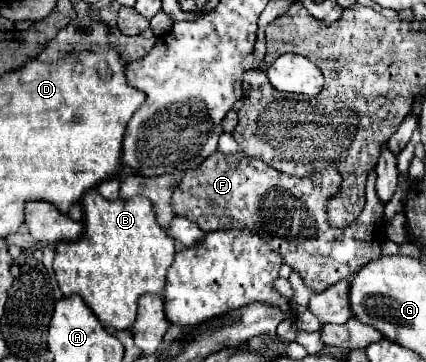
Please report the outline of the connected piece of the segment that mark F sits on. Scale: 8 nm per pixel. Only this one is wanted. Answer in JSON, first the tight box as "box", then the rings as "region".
{"box":[172,152,384,292],"region":[[[216,152],[196,170],[186,170],[180,186],[174,190],[172,206],[178,216],[196,222],[204,232],[244,226],[260,230],[260,236],[282,254],[284,262],[304,276],[304,284],[314,292],[322,292],[328,286],[350,278],[370,260],[382,256],[384,206],[380,206],[380,200],[376,198],[374,182],[376,172],[368,176],[368,200],[364,212],[350,226],[332,228],[328,224],[326,206],[338,192],[338,170],[326,168],[310,178],[296,178],[242,152]]]}

